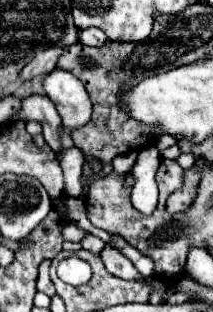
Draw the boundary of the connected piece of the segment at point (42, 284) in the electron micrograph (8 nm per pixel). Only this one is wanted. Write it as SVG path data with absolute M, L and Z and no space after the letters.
M45 260L41 266L39 266L39 278L37 278L37 290L39 292L45 292L47 296L55 296L55 286L49 278L49 260Z

